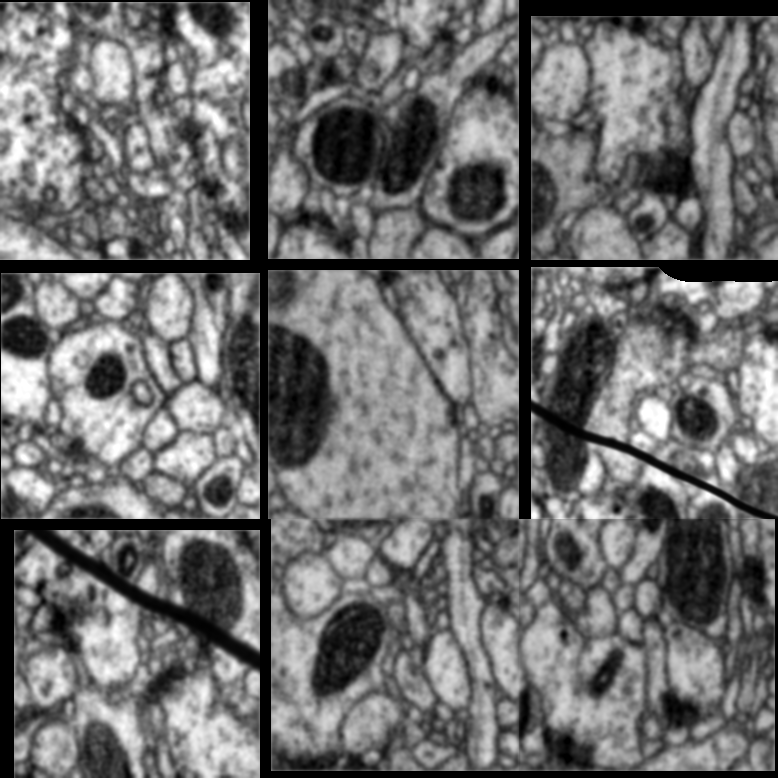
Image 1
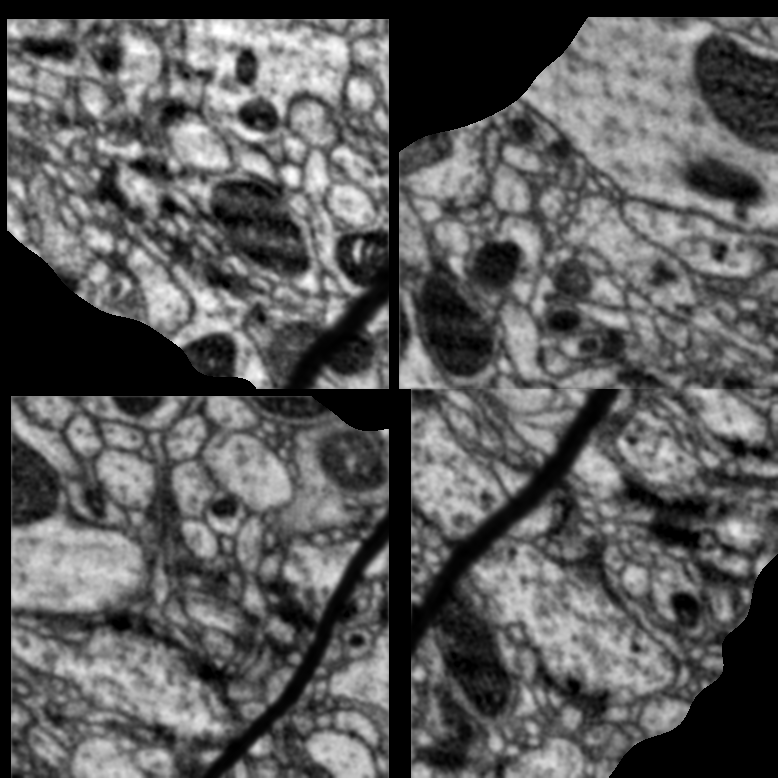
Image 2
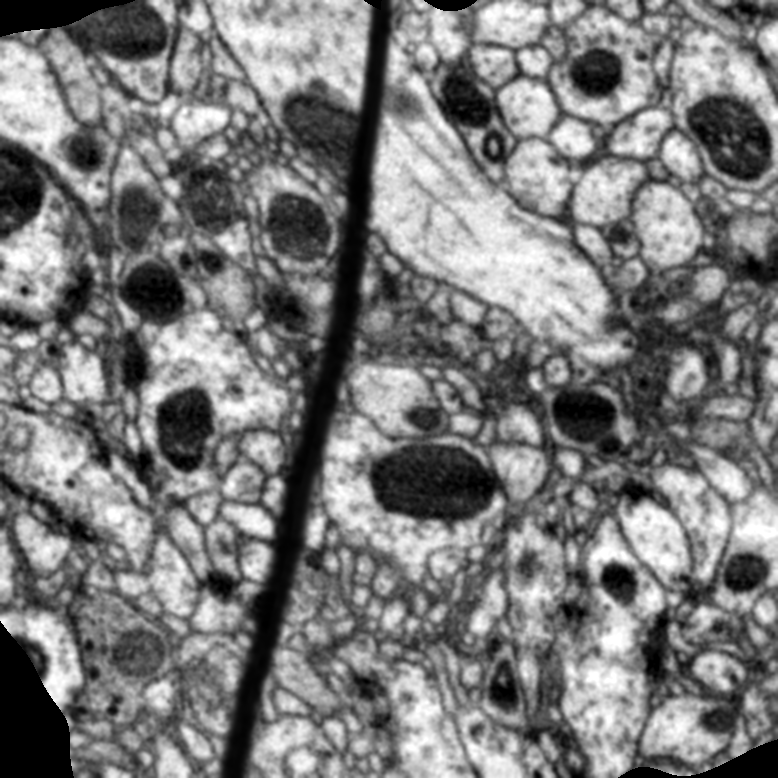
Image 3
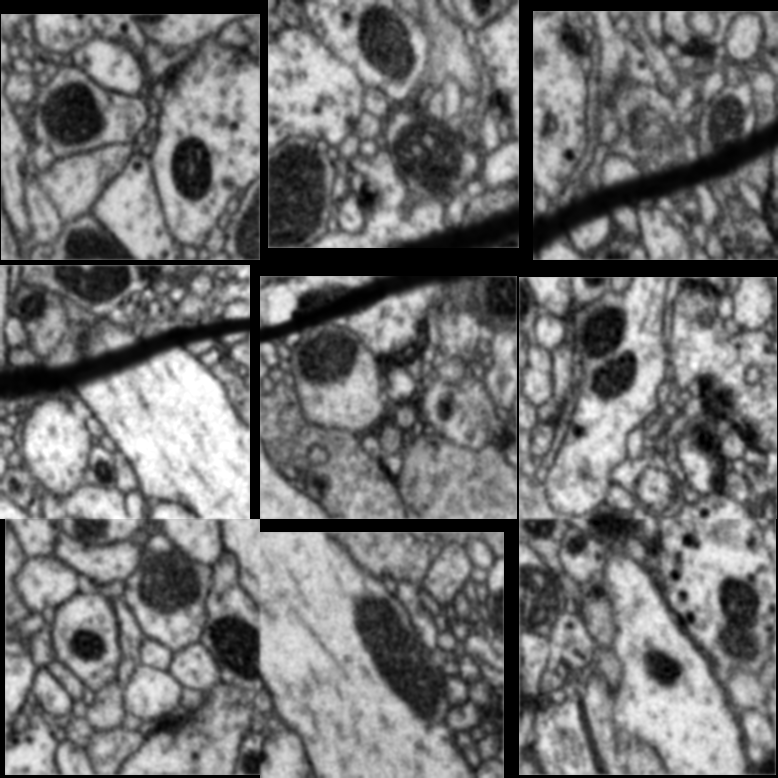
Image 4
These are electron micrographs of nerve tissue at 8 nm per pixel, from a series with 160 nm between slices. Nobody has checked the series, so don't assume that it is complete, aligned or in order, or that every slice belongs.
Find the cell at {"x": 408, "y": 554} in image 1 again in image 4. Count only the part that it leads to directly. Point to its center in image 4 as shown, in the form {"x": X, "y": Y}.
{"x": 115, "y": 67}

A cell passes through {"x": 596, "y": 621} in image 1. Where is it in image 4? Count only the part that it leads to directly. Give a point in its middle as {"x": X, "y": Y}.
{"x": 536, "y": 381}

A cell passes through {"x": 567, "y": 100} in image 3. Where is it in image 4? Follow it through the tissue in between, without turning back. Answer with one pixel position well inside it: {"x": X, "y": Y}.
{"x": 86, "y": 632}

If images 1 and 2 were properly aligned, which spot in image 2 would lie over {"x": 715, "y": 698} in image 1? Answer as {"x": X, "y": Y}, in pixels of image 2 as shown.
{"x": 154, "y": 135}

